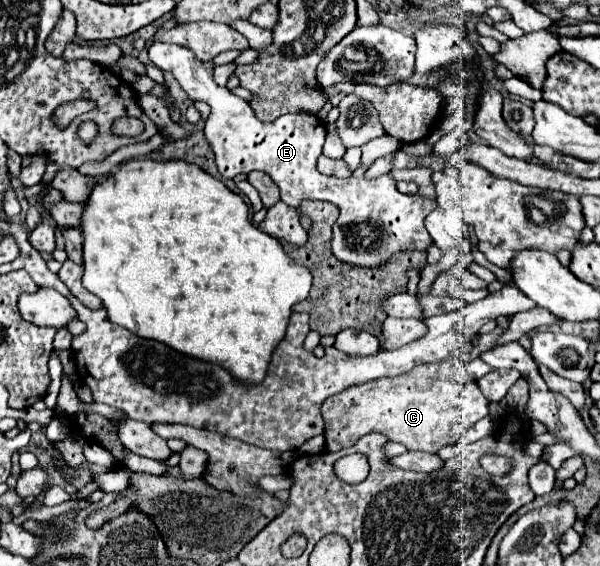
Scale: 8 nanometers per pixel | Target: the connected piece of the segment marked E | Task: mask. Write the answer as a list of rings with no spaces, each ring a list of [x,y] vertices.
[[[154,41],[148,47],[148,59],[158,69],[172,73],[192,101],[204,101],[212,107],[212,115],[206,119],[204,135],[214,151],[216,167],[222,177],[232,179],[238,173],[264,171],[278,185],[280,199],[286,205],[296,209],[304,199],[320,199],[330,201],[340,209],[340,217],[332,225],[330,241],[330,249],[338,261],[356,267],[382,267],[382,263],[388,263],[398,251],[428,249],[434,243],[424,227],[424,217],[436,209],[436,201],[400,193],[390,175],[376,179],[338,179],[318,171],[316,159],[322,155],[326,129],[316,115],[288,113],[272,123],[262,123],[256,119],[248,101],[214,83],[212,71],[208,71],[192,51]]]

